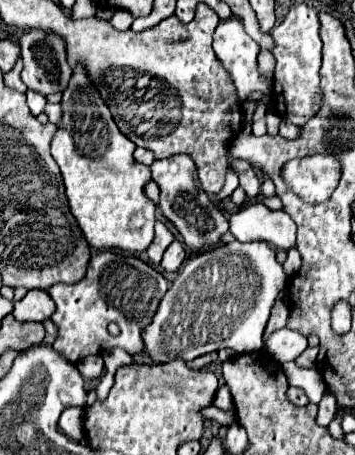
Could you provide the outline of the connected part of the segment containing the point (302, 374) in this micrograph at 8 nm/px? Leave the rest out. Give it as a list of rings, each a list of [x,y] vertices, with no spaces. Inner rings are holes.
[[[291,361],[291,363],[283,365],[283,371],[287,375],[289,385],[303,389],[311,403],[319,403],[321,401],[321,397],[325,393],[325,383],[323,383],[323,377],[319,375],[317,369],[303,369],[303,367],[297,367]]]

